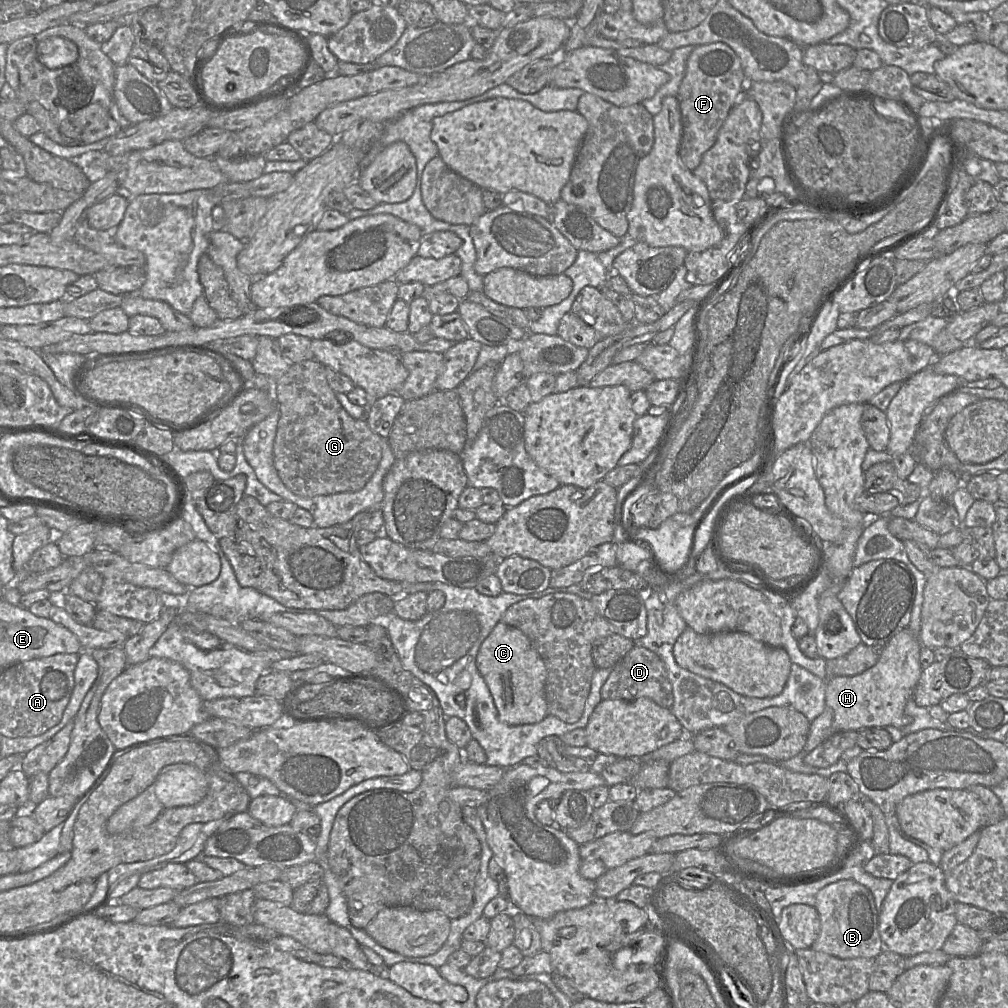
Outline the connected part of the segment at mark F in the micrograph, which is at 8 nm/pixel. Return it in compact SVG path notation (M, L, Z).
M716 42L696 46L689 55L686 71L676 95L682 118L682 140L679 160L690 171L695 170L702 156L714 145L718 132L729 112L744 95L746 77L740 59L728 45Z

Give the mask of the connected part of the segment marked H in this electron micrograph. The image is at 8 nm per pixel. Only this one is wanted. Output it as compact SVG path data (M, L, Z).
M905 628L880 649L877 663L868 670L854 676L834 676L826 680L825 709L810 722L804 746L806 754L839 732L888 726L901 729L905 705L913 697L922 670L919 660L922 646L917 637Z

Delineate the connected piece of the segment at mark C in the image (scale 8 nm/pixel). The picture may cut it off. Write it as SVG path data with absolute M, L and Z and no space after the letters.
M499 621L482 642L476 666L490 689L502 722L513 726L534 724L548 715L545 697L547 669L531 641L521 630Z

